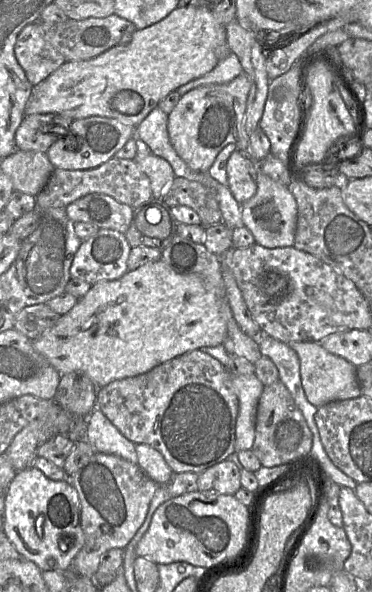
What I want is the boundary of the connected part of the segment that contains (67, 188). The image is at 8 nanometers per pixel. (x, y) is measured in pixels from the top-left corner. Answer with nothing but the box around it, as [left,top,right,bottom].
[36,157,153,209]

